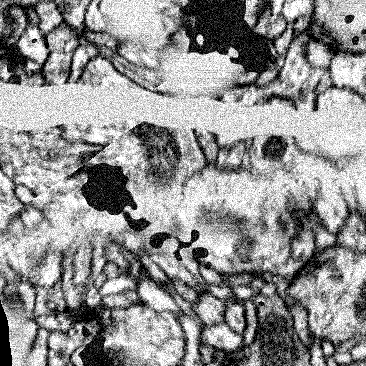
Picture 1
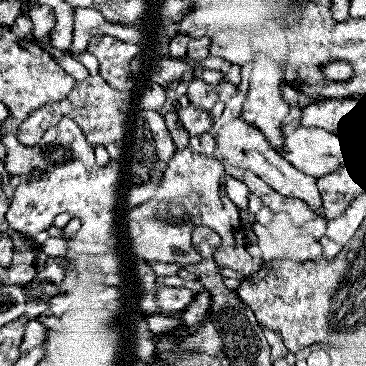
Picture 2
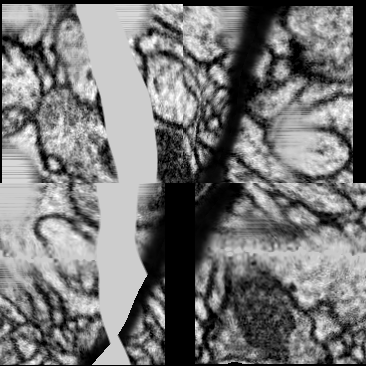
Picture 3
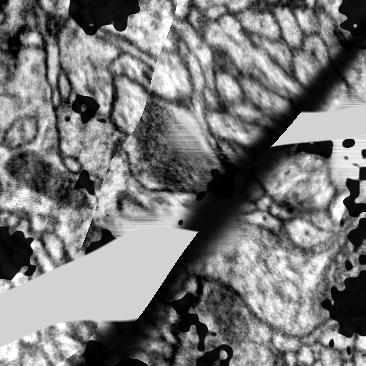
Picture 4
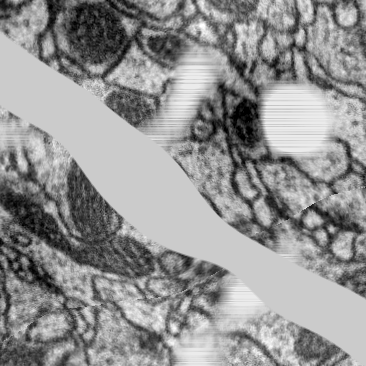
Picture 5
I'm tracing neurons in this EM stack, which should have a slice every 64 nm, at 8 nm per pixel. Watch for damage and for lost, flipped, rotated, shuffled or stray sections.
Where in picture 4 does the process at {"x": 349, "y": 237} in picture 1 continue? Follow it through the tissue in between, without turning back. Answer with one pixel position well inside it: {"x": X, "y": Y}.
{"x": 303, "y": 234}

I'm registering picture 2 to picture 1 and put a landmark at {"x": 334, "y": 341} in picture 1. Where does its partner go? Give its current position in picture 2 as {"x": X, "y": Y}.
{"x": 294, "y": 343}

